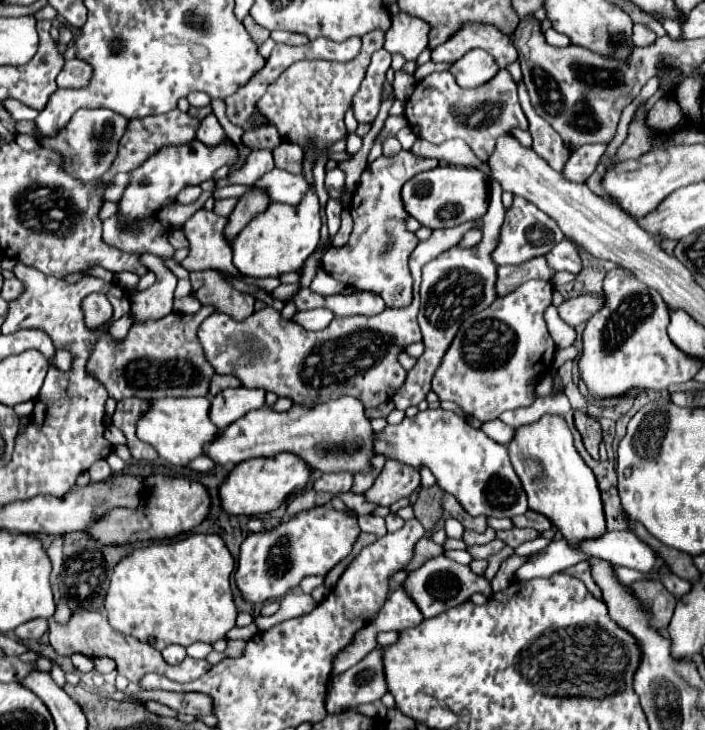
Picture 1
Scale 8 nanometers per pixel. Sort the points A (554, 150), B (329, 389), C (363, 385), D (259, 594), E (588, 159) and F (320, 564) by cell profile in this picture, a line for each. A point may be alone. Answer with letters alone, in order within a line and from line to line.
A
B C
D F
E

